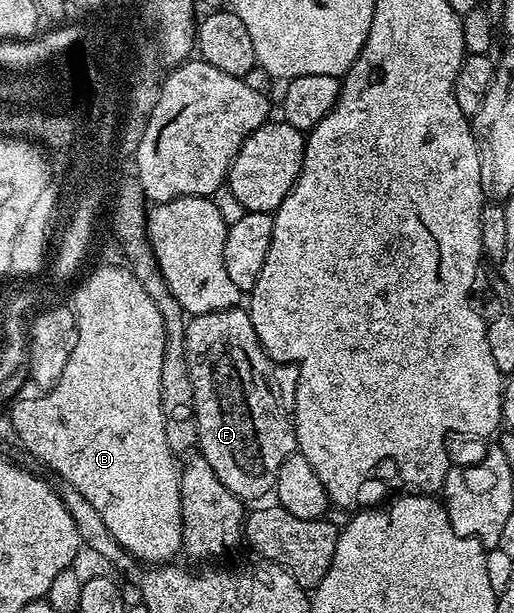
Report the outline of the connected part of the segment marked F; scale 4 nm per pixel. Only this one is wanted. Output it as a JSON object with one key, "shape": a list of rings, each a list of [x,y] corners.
{"shape":[[[235,307],[224,311],[199,313],[186,323],[186,358],[188,371],[192,375],[194,392],[194,424],[198,426],[200,455],[216,471],[216,479],[232,491],[232,495],[243,499],[262,497],[273,490],[280,475],[280,466],[296,452],[294,426],[291,418],[278,406],[266,372],[272,362],[258,342],[252,319],[245,308]]]}

